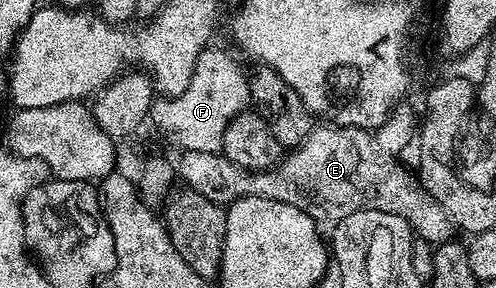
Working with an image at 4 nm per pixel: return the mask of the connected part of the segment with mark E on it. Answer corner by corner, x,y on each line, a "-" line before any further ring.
321,124
314,127
312,133
300,146
294,147
281,163
271,170
264,171
246,171
219,152
213,154
173,148
170,149
170,153
166,153
165,159
174,175
179,180
181,178
188,189
196,191
198,197
205,198
217,206
227,206
235,199
244,197
279,200
280,203
290,204
301,211
306,211
314,222
318,224
325,222
327,226
339,223
359,210
377,209
403,216
420,239
422,237
437,246
450,241
454,237
455,227
448,213
441,207
436,197
422,188
416,177
411,178
410,169
399,163
394,155
386,153
381,146
378,150
373,150
375,140
376,137
368,130
357,129
354,126

